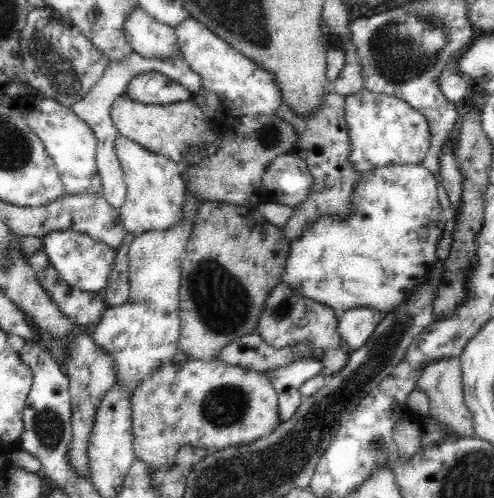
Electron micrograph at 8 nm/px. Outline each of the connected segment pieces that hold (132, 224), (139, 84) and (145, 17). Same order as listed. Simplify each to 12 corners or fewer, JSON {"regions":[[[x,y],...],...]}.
{"regions":[[[117,134],[126,232],[176,226],[180,164]],[[159,72],[134,76],[124,92],[133,101],[167,105],[191,98]],[[140,6],[128,13],[124,36],[144,58],[180,53],[174,28]]]}

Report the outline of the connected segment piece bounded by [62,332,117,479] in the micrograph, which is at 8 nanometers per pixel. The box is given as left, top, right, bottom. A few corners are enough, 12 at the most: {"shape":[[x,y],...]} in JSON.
{"shape":[[90,333],[74,334],[62,366],[73,435],[67,463],[89,479],[98,405],[116,383],[112,356]]}

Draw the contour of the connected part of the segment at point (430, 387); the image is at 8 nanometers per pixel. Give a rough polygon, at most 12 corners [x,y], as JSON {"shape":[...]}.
{"shape":[[458,357],[430,362],[415,388],[454,438],[475,436]]}

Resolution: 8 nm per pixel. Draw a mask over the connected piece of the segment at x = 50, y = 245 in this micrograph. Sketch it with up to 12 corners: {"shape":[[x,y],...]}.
{"shape":[[76,231],[43,238],[74,290],[104,292],[115,249]]}

